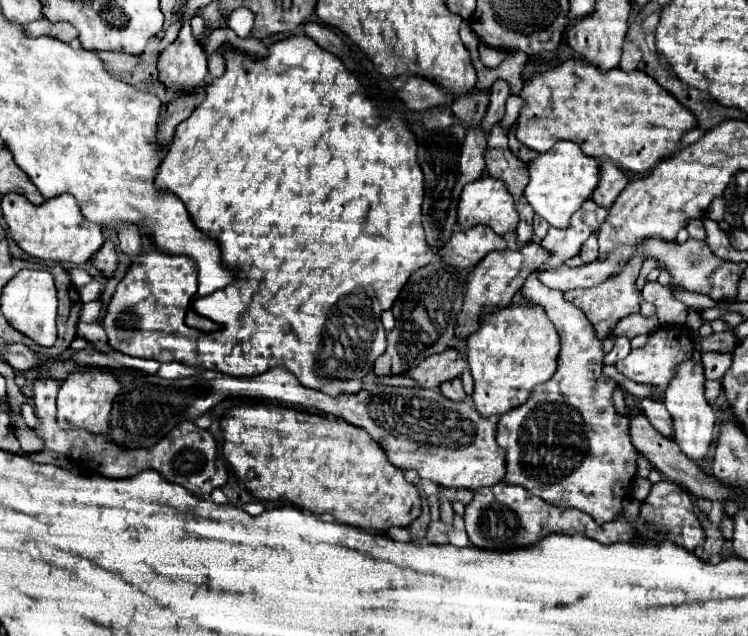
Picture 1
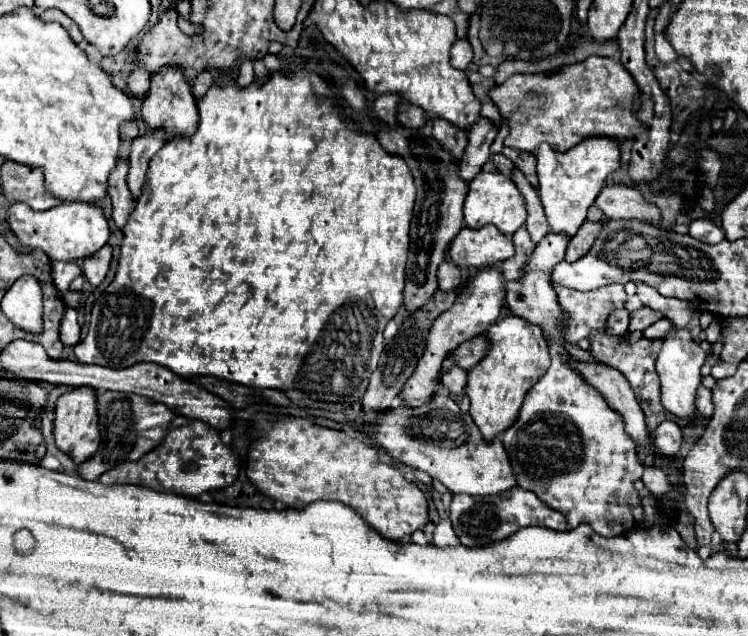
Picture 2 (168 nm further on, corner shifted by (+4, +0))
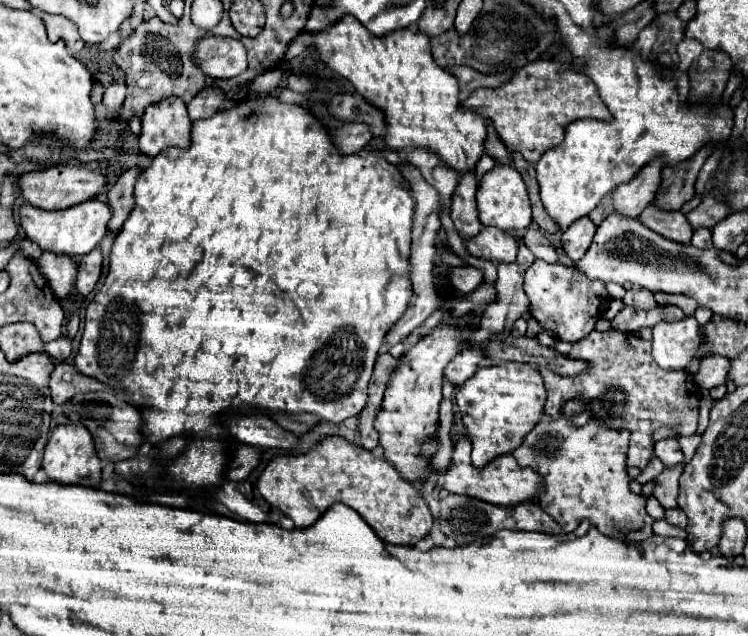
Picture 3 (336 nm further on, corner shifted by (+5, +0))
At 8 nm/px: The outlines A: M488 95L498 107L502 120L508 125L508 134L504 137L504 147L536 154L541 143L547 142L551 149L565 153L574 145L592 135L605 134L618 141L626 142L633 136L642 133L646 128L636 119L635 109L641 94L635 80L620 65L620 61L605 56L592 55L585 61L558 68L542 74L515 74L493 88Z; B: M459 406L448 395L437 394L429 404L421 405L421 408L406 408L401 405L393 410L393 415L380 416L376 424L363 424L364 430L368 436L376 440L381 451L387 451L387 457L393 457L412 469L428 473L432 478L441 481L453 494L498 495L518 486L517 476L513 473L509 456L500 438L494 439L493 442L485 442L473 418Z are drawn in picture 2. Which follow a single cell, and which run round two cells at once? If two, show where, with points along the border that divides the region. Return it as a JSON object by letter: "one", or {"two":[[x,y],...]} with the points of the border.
{"A":"one","B":"one"}

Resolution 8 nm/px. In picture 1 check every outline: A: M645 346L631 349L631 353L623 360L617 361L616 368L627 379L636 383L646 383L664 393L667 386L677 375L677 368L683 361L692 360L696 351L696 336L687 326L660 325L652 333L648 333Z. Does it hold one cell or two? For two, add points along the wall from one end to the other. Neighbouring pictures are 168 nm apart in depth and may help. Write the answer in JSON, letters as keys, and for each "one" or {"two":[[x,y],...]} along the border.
{"A":"one"}

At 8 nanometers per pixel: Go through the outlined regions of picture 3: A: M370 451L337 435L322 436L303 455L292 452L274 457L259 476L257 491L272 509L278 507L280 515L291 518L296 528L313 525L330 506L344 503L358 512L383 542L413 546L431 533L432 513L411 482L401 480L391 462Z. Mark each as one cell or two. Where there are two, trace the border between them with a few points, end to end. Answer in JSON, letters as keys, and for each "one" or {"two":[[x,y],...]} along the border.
{"A":"one"}

